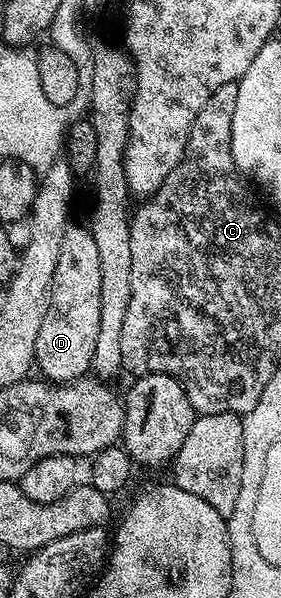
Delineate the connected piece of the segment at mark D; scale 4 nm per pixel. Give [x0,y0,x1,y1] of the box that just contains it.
[35,224,101,384]

